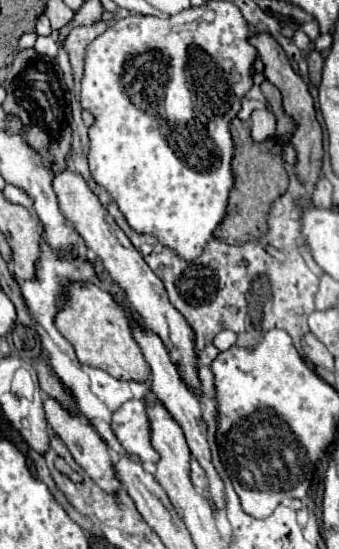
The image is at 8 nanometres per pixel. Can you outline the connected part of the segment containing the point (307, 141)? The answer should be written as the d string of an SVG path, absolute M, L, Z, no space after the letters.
M255 30L255 36L249 38L249 42L257 48L257 54L261 58L261 62L265 64L265 78L275 84L281 94L283 94L283 108L285 108L285 114L293 118L295 122L295 132L293 132L293 138L291 138L291 144L295 146L297 150L297 164L295 164L295 172L299 176L301 182L305 184L315 184L317 176L319 176L319 168L321 168L321 154L323 154L323 148L321 148L321 126L315 118L315 108L313 108L313 98L307 90L307 84L295 74L295 70L291 68L289 64L289 58L285 56L283 48L279 46L279 42L269 34L269 32L261 32L261 30Z

